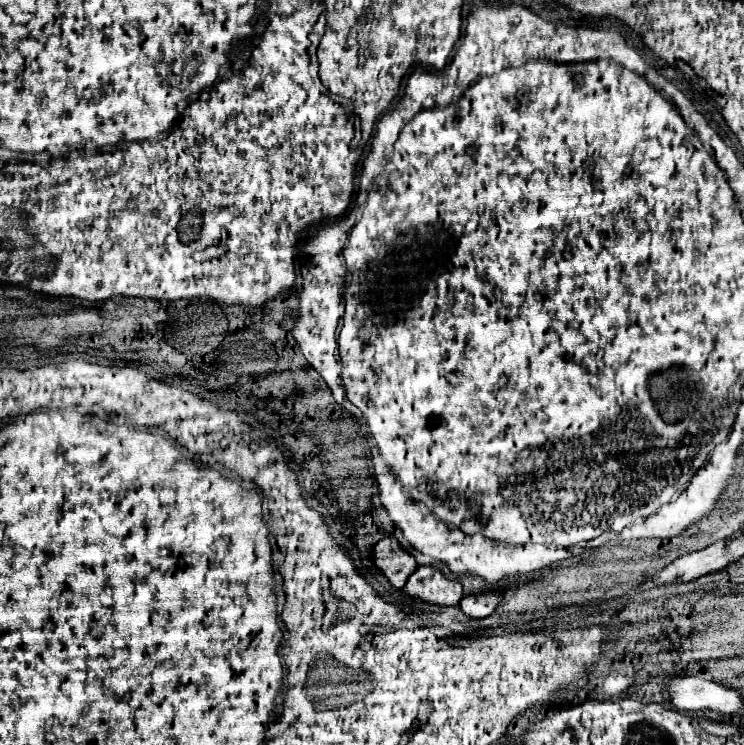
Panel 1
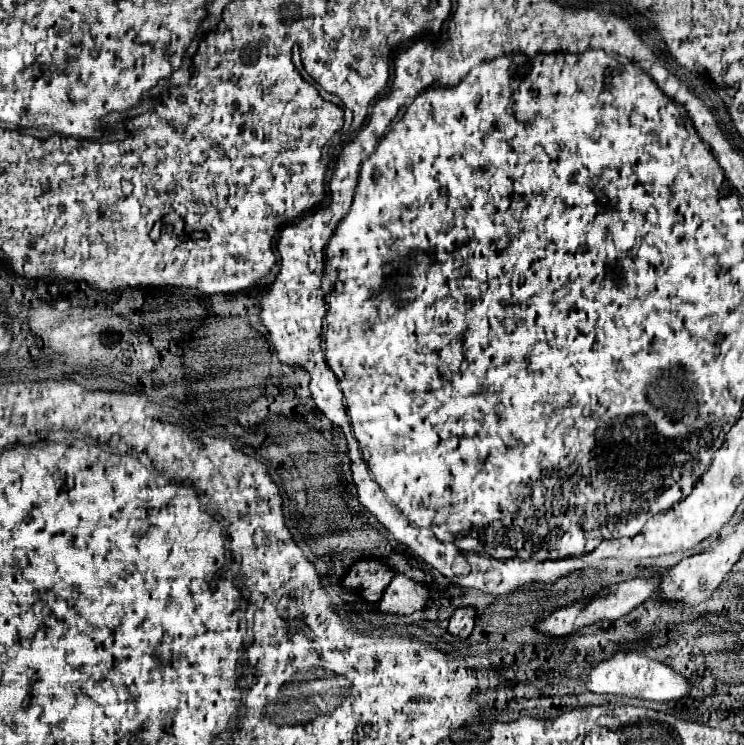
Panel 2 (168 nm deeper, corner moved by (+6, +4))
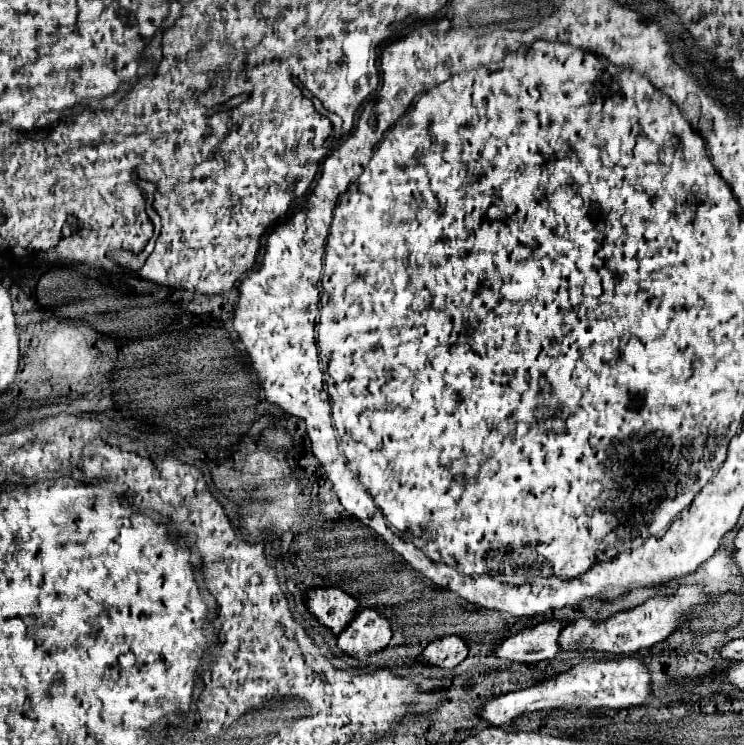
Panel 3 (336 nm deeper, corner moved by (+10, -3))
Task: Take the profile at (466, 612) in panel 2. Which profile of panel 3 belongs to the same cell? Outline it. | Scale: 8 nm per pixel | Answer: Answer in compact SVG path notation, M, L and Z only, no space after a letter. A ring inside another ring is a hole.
M452 635L452 637L444 637L438 639L434 643L430 643L418 657L416 661L424 663L424 665L436 665L442 669L454 669L456 665L460 665L468 655L468 647L466 643Z

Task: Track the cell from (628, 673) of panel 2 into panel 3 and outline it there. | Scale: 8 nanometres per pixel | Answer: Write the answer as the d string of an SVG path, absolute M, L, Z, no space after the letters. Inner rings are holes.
M614 657L600 663L580 663L568 673L562 673L554 679L546 679L542 683L534 683L526 689L508 691L486 705L476 709L476 715L486 723L500 727L510 723L518 715L542 711L542 709L566 709L566 707L588 707L588 709L626 709L632 705L642 705L650 697L650 673L646 665L636 657Z

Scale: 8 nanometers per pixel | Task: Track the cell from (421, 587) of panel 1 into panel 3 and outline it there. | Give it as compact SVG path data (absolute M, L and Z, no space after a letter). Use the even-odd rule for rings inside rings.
M366 609L358 613L352 623L336 637L336 645L342 655L364 659L376 651L382 651L390 639L390 621L376 609Z

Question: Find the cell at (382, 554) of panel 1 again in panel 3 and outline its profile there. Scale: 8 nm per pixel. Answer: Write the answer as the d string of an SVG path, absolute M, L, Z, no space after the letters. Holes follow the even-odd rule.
M312 587L306 593L306 607L320 625L338 635L356 615L354 611L358 601L344 593L340 587Z

